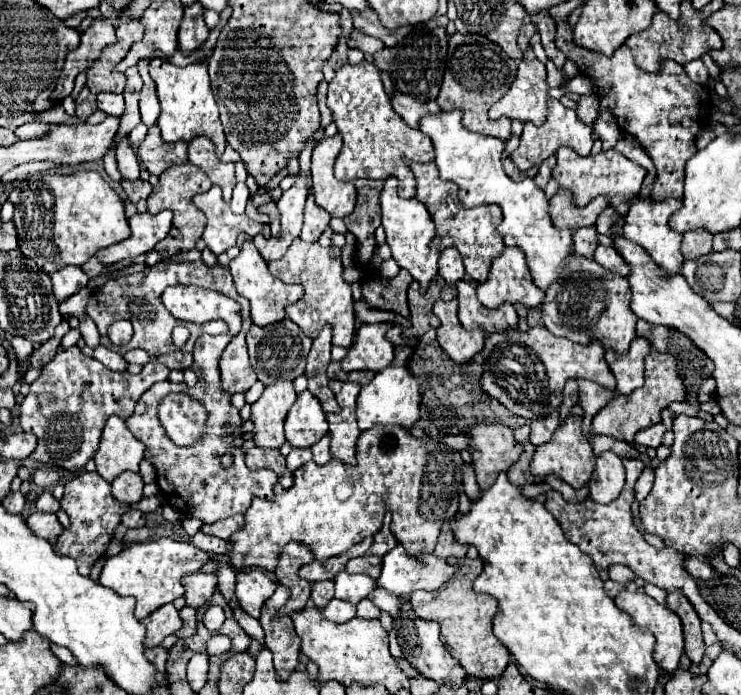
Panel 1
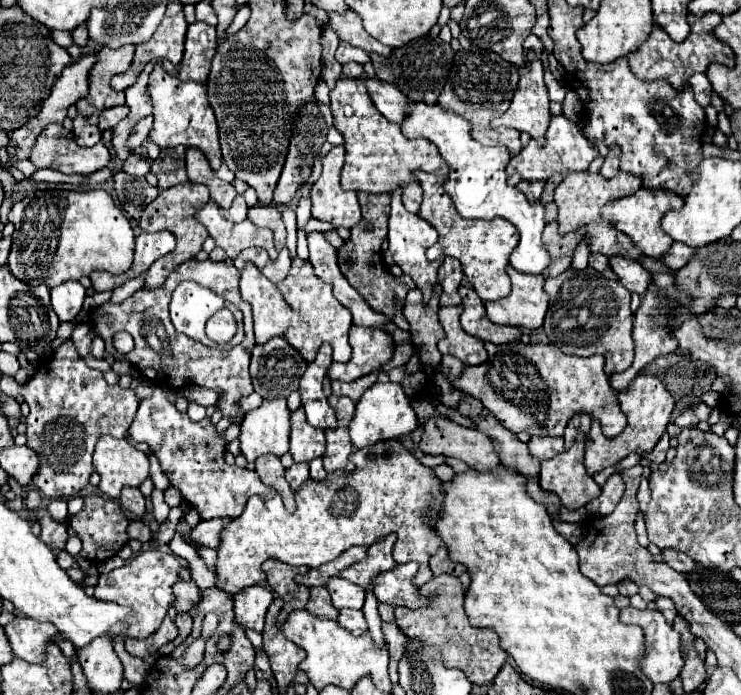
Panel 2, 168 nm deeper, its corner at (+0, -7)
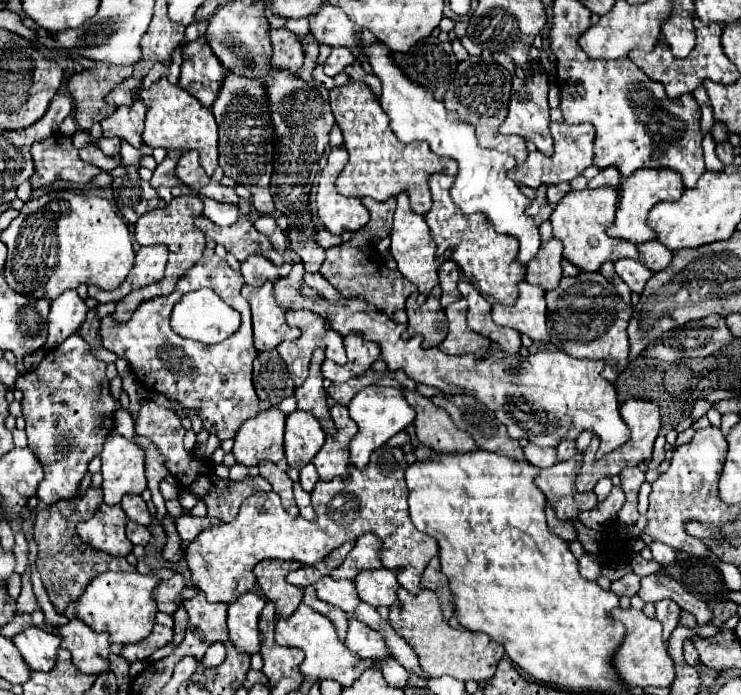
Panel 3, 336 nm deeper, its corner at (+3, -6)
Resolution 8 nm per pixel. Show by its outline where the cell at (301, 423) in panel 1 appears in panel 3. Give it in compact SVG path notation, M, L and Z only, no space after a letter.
M296 410L286 416L284 452L288 464L298 470L304 468L318 454L324 444L324 438L326 434L312 414Z

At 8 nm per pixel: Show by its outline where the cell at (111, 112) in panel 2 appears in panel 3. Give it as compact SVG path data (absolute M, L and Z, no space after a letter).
M136 98L132 106L116 108L114 114L104 118L100 124L102 124L106 138L118 136L118 138L130 142L134 148L140 148L142 132L144 132L144 116L146 116L146 108L144 108L142 100Z

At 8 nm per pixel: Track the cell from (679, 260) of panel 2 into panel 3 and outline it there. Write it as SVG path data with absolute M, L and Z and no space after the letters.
M656 240L640 244L638 252L640 252L640 262L646 264L646 268L650 268L652 272L658 272L660 268L666 268L672 260L672 252L666 246L658 244Z

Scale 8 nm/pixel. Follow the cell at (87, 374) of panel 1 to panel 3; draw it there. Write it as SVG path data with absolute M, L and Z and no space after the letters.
M74 334L64 340L58 348L50 350L36 370L20 374L16 388L24 392L22 410L26 420L26 434L28 434L28 448L36 454L40 464L44 466L44 480L38 484L38 498L52 506L58 500L68 500L78 494L80 480L88 470L88 462L102 452L102 444L110 430L114 428L114 412L116 402L110 396L110 382L106 378L106 364L96 360L88 342Z

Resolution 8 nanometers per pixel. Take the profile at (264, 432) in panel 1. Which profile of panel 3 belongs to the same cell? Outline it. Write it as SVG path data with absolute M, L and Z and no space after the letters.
M278 408L260 412L258 418L246 420L234 438L234 458L238 464L256 466L262 460L278 462L284 458L284 420Z

